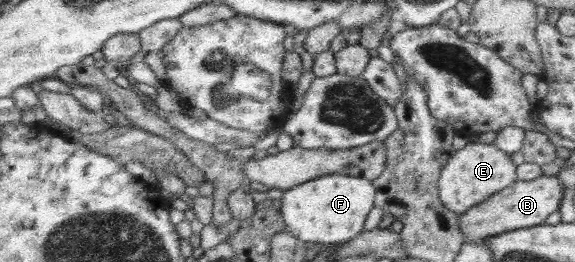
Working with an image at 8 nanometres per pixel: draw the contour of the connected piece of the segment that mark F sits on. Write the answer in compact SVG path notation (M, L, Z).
M322 176L284 192L281 198L283 220L288 230L300 240L323 246L342 245L364 231L366 217L375 207L377 193L376 186L365 177Z

